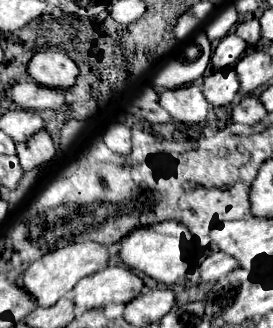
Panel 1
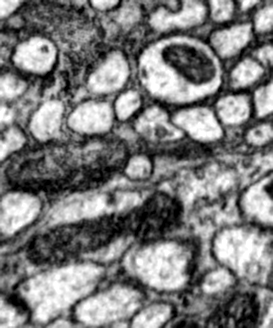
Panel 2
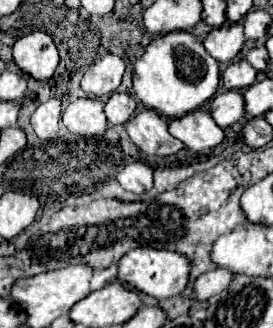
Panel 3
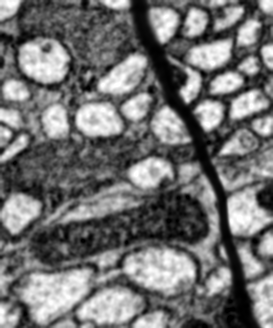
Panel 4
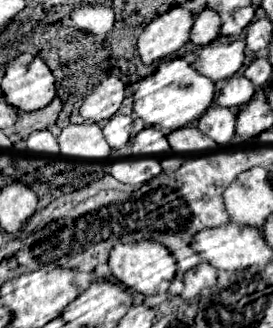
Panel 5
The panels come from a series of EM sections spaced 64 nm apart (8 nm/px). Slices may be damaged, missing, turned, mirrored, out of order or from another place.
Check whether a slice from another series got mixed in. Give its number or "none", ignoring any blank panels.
none

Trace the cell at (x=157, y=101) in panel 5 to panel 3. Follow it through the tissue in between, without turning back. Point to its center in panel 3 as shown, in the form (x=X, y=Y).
(x=175, y=76)

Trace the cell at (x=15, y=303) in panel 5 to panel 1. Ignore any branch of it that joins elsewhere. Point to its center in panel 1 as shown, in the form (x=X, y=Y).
(x=50, y=280)

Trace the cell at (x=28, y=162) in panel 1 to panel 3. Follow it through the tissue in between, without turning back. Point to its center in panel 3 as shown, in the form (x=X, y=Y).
(x=11, y=140)

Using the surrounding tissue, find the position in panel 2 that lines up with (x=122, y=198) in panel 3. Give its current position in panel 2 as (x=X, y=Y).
(x=122, y=193)

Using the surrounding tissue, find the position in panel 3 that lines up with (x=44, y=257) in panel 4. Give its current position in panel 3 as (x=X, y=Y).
(x=35, y=263)

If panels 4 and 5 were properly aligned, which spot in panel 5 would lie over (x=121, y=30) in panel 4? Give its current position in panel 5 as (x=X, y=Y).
(x=99, y=51)

